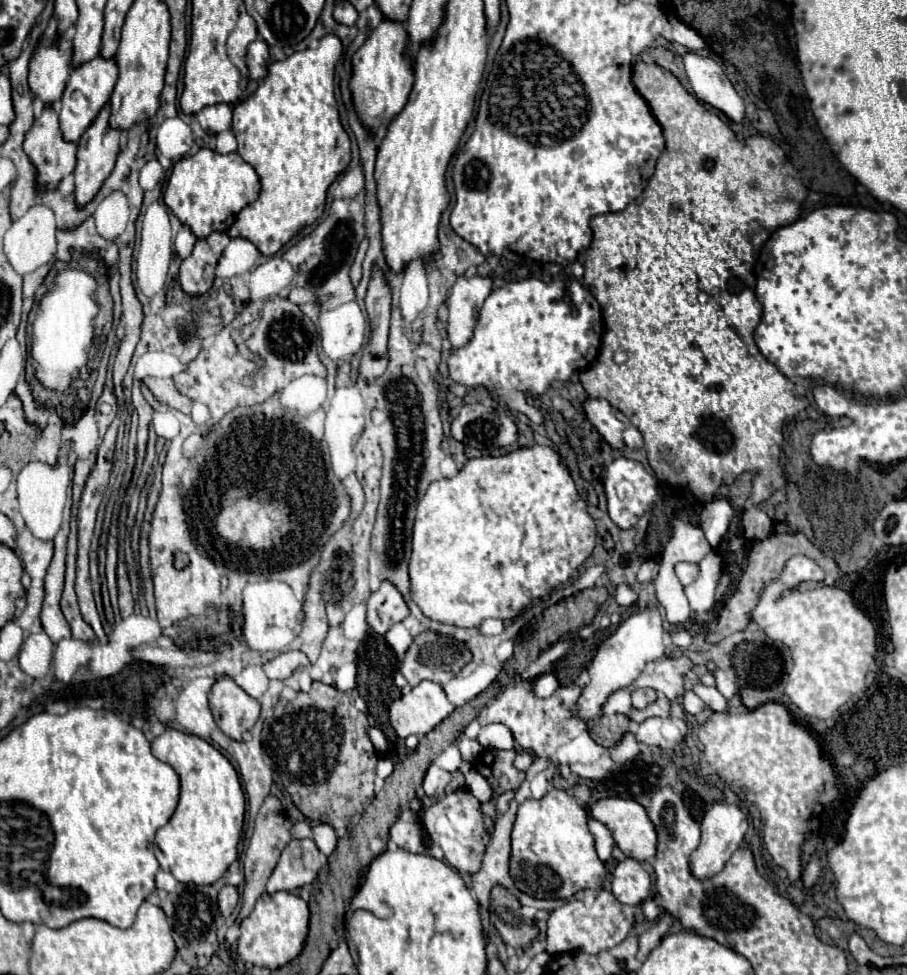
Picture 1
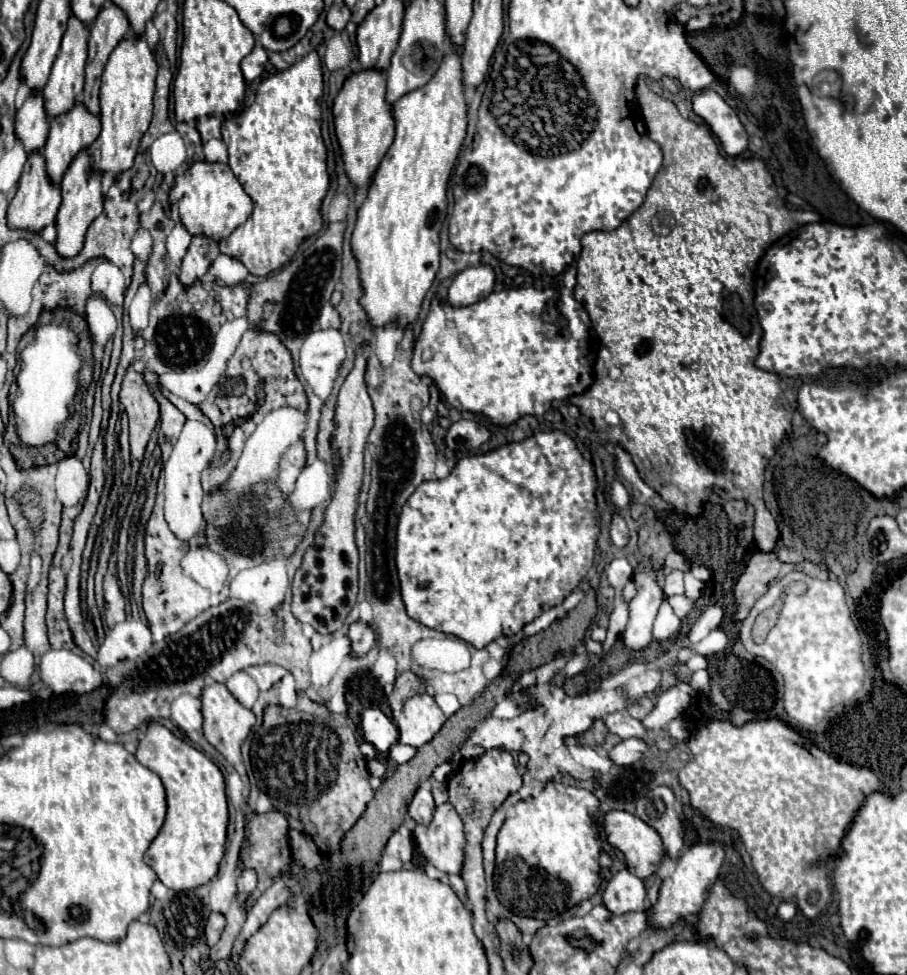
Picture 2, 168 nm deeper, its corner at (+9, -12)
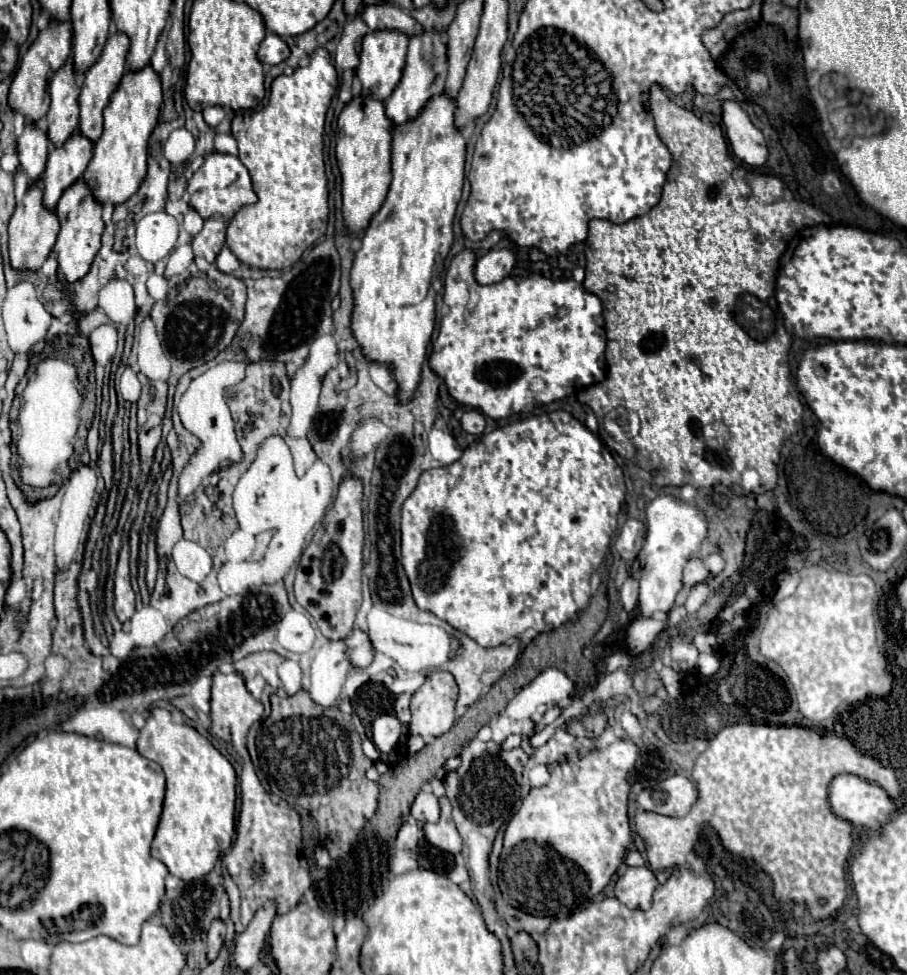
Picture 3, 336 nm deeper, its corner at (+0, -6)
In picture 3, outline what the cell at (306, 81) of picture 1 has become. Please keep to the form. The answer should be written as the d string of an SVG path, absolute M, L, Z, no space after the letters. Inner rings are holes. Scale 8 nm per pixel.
M319 47L309 65L297 67L293 75L273 79L269 103L261 111L247 111L233 119L239 159L253 179L259 201L235 213L227 227L227 245L249 267L289 269L305 249L325 235L329 189L323 161L323 125L337 85L331 55Z

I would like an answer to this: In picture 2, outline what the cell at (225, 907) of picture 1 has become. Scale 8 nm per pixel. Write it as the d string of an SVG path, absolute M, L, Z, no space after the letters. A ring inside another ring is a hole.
M212 913L212 915L208 917L208 921L206 921L206 929L204 929L204 939L206 939L206 943L208 943L210 947L216 945L216 941L220 939L224 925L226 925L224 915L220 915L220 913Z

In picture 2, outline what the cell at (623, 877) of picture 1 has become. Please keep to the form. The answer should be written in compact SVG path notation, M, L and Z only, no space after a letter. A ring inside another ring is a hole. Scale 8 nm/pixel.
M622 869L614 873L614 877L608 881L602 899L604 905L616 915L624 915L630 911L644 911L646 899L644 881L632 875L628 869Z

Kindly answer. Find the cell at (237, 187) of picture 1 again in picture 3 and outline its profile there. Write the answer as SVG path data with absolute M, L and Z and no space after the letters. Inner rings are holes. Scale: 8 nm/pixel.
M211 153L205 163L193 173L193 177L187 183L187 193L189 193L189 205L203 217L223 217L225 221L231 221L233 215L245 207L257 203L257 195L251 185L251 177L247 167L239 161L235 155L227 153Z

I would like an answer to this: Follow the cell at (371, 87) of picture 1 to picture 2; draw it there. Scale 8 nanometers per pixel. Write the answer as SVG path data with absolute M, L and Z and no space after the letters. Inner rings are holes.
M358 71L350 75L342 91L334 99L334 129L340 145L342 167L356 191L366 189L376 173L380 161L384 159L388 147L394 141L394 121L392 107L386 103L386 81L382 71Z

